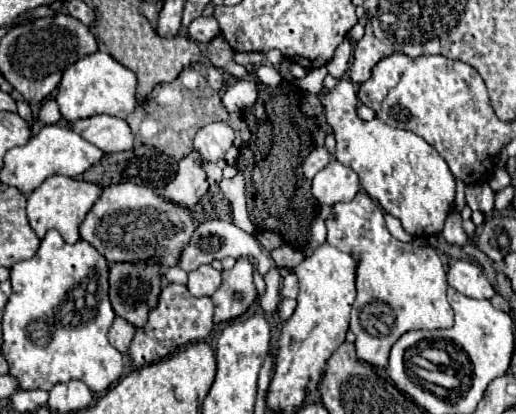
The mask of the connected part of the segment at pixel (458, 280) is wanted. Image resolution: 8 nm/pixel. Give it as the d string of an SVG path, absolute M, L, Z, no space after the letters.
M463 260L453 262L447 272L447 282L449 286L453 286L455 290L459 290L461 294L469 298L493 298L495 296L495 288L491 286L491 282L485 278L481 268L471 262L463 262Z

